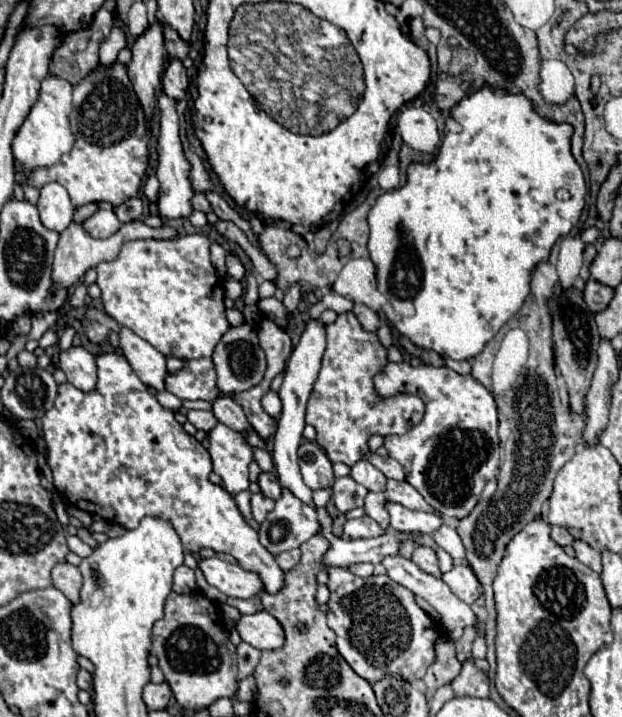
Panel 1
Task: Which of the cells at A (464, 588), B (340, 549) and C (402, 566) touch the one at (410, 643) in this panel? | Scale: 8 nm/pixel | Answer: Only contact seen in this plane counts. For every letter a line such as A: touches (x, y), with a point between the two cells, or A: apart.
A: apart
B: touches (336, 566)
C: touches (401, 585)

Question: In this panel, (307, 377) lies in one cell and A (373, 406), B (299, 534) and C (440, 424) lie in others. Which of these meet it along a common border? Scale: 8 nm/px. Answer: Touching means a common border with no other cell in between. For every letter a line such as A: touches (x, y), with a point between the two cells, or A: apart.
A: touches (317, 375)
B: touches (299, 498)
C: apart

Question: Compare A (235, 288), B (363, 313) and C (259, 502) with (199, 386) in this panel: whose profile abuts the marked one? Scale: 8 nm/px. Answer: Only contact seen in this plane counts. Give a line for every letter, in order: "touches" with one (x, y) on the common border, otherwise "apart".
A: touches (223, 289)
B: apart
C: apart

